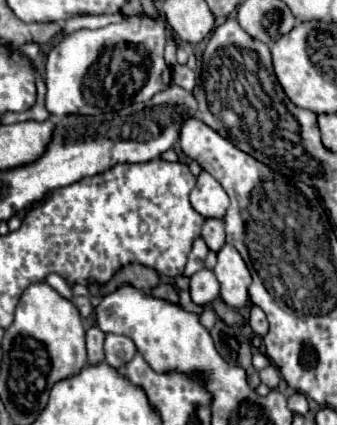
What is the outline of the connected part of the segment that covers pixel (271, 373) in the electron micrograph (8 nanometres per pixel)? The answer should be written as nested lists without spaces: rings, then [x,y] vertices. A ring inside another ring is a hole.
[[[268,366],[264,370],[260,370],[260,380],[268,386],[268,388],[276,388],[278,386],[278,370],[274,366]]]

